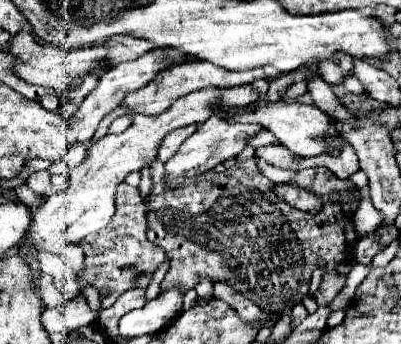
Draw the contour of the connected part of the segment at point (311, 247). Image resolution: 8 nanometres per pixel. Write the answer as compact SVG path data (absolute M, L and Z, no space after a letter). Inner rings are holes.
M256 157L238 162L222 173L208 170L202 176L184 180L176 188L168 186L162 162L152 162L148 170L152 178L152 190L148 194L148 200L144 202L148 218L148 240L162 246L166 254L172 258L170 268L160 284L160 292L178 286L180 292L186 294L200 282L200 278L210 278L212 282L226 282L228 286L240 290L248 300L252 300L262 310L282 314L284 310L290 310L296 304L300 304L302 298L308 294L310 276L322 260L350 260L356 242L364 236L356 230L352 214L344 210L346 200L350 200L354 206L360 204L360 188L354 186L350 178L342 180L336 178L332 172L328 172L326 176L326 168L302 170L288 182L304 190L312 190L312 194L316 194L322 200L322 208L316 214L300 212L284 204L276 196L274 184L258 171ZM334 192L338 194L338 200L332 200Z

